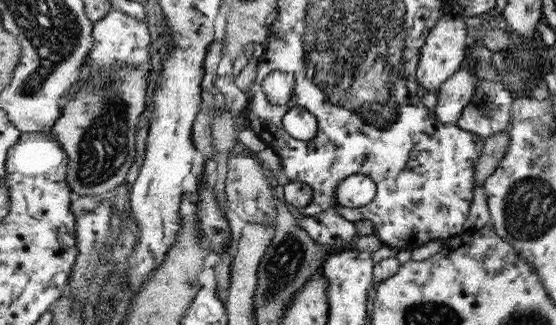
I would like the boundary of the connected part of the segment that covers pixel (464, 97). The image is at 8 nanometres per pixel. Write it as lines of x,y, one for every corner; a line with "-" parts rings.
465,59
464,67
460,68
440,88
433,114
441,124
456,124
460,120
464,109
473,100
473,95
475,95
473,90
475,90
478,77
475,76
472,68
474,68
472,62

